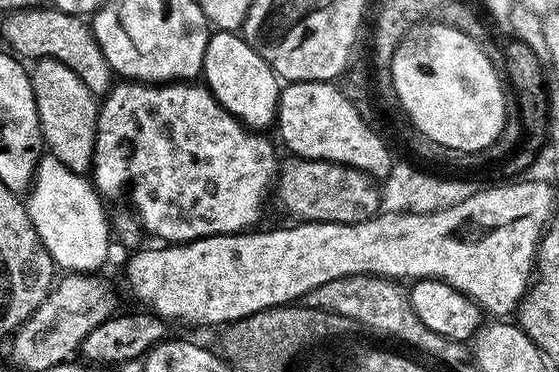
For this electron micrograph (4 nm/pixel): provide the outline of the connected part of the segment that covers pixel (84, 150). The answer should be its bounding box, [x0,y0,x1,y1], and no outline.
[31,58,97,175]

